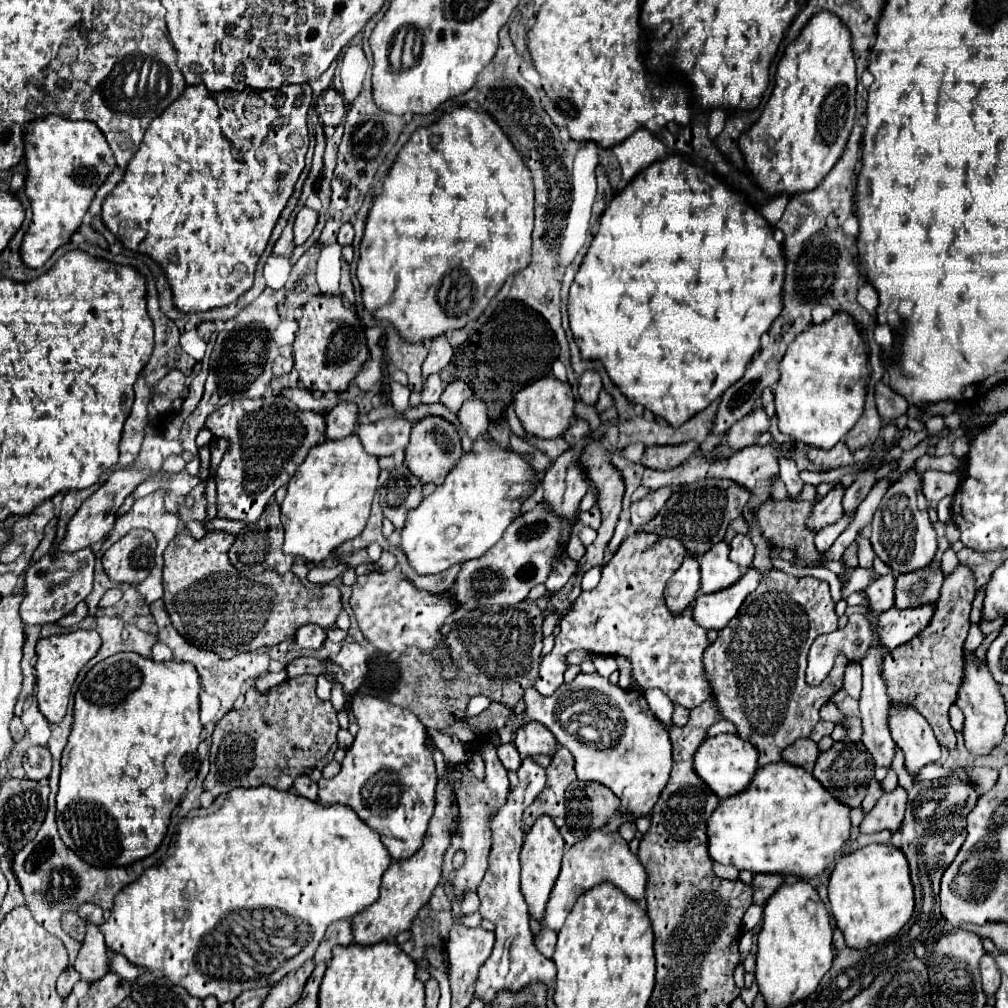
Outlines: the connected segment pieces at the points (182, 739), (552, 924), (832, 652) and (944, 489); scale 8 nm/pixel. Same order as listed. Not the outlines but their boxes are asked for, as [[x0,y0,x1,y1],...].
[[57,653,201,867],[545,831,647,931],[807,613,873,685],[923,469,959,505]]

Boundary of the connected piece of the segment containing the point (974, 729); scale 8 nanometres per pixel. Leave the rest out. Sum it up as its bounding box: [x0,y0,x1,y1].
[955,653,1005,755]

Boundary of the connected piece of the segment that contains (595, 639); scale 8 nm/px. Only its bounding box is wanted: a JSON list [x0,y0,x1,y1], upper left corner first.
[535,533,711,709]

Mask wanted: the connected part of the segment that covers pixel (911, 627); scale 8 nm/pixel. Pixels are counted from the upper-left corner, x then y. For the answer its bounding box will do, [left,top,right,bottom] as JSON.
[877,605,931,649]

